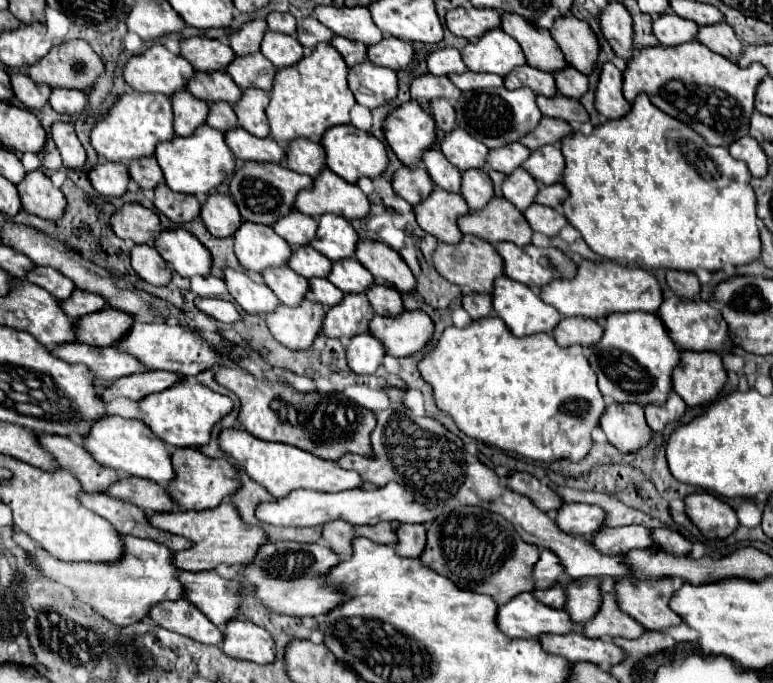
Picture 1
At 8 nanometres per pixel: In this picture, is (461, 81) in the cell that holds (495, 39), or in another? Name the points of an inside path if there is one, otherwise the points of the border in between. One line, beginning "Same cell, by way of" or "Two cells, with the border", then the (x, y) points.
Two cells, with the border (467, 69), (471, 70), (472, 72), (492, 73), (503, 77)

